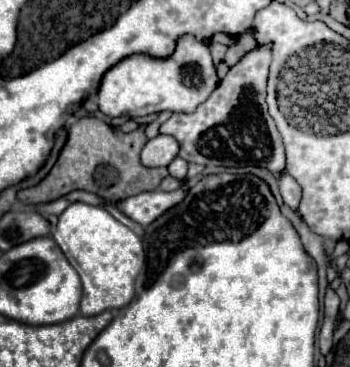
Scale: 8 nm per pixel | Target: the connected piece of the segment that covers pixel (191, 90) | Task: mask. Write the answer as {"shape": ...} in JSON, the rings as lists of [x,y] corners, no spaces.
{"shape":[[[183,35],[177,41],[177,49],[169,59],[153,59],[147,55],[131,55],[111,67],[101,81],[97,103],[99,109],[109,117],[129,115],[145,117],[153,113],[191,113],[195,107],[205,103],[219,85],[219,77],[209,53],[209,45],[197,41],[191,35]]]}

